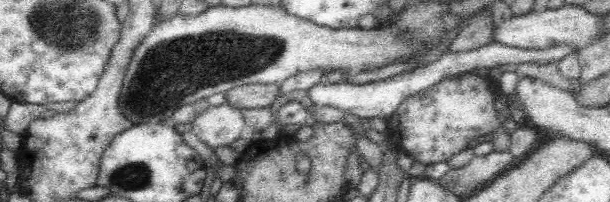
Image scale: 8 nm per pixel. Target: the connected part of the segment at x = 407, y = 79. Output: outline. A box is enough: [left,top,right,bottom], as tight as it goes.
[307,41,575,121]

